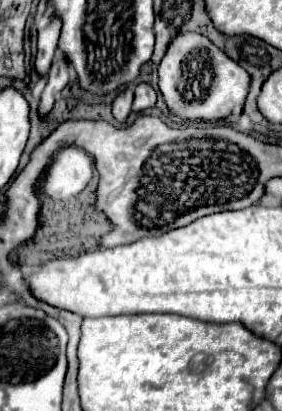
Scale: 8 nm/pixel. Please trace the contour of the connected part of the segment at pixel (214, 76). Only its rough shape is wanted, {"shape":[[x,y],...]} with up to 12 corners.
{"shape":[[204,35],[172,41],[158,87],[182,121],[220,121],[250,77]]}

